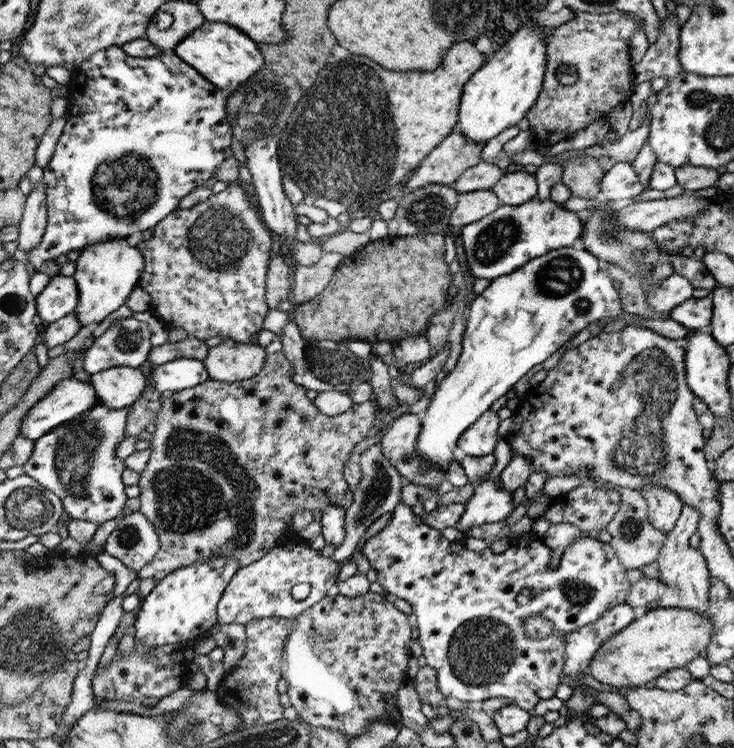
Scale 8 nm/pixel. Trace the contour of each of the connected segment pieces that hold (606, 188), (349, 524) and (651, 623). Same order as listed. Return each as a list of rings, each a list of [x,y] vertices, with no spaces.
[[[620,163],[612,166],[602,177],[600,197],[606,200],[624,202],[636,198],[646,190],[632,165]]]
[[[381,442],[372,444],[370,448],[364,450],[359,456],[358,464],[362,468],[362,479],[358,485],[351,487],[352,504],[346,509],[345,515],[345,539],[344,542],[332,554],[332,559],[338,561],[338,565],[342,566],[346,558],[351,557],[358,544],[362,542],[362,538],[366,536],[366,530],[376,522],[382,515],[393,512],[397,505],[401,502],[400,495],[402,486],[406,484],[406,479],[400,475],[394,465],[386,459],[383,454]]]
[[[688,608],[650,609],[626,628],[608,637],[592,657],[588,670],[594,680],[614,688],[634,688],[658,678],[664,672],[685,667],[704,654],[710,642],[712,622]]]

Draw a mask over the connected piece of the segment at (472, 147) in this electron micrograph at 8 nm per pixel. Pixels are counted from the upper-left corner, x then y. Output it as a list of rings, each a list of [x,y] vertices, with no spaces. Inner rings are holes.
[[[454,129],[416,168],[406,182],[405,191],[432,183],[452,184],[468,168],[484,161],[484,143],[474,143]]]

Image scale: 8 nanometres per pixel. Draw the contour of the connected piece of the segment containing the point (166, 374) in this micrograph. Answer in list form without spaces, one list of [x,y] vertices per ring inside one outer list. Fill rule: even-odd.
[[[193,358],[176,359],[167,364],[154,368],[152,382],[156,391],[164,393],[164,391],[182,392],[184,390],[199,386],[209,380],[210,374],[201,360]]]

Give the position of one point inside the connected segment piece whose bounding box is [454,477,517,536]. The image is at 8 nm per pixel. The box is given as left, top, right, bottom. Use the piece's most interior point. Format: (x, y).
(489, 504)

